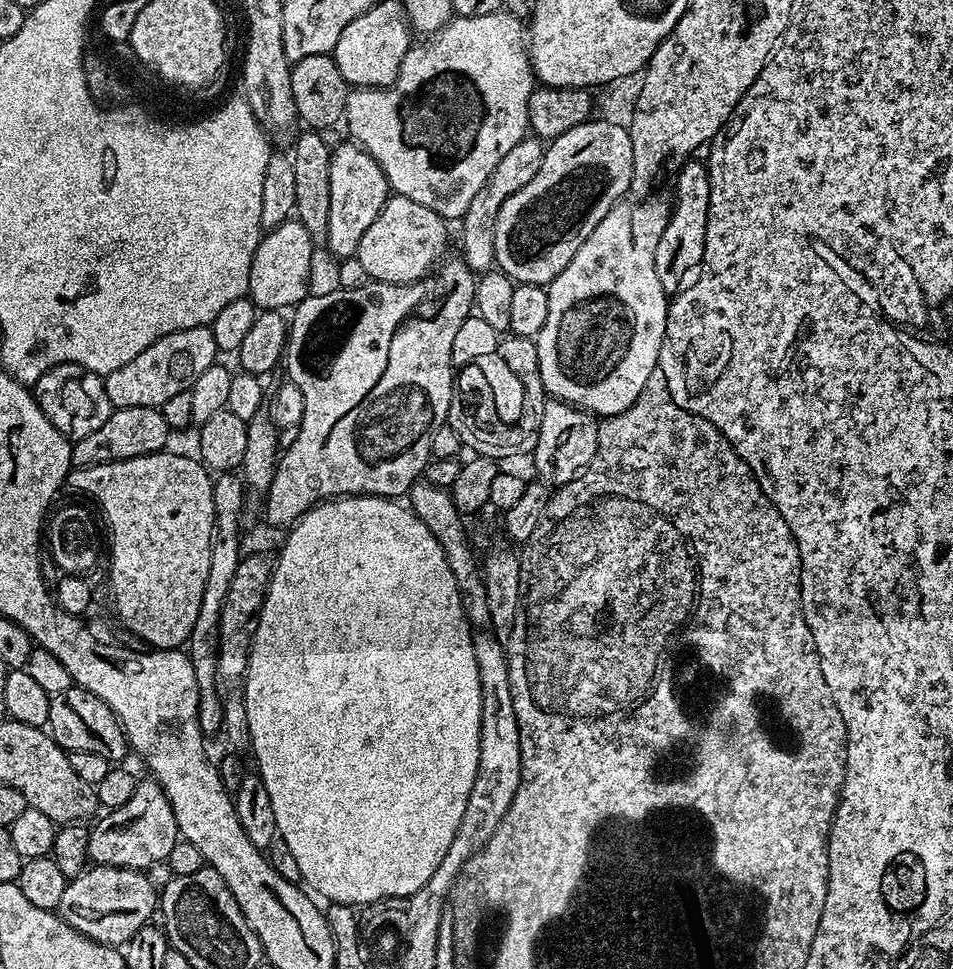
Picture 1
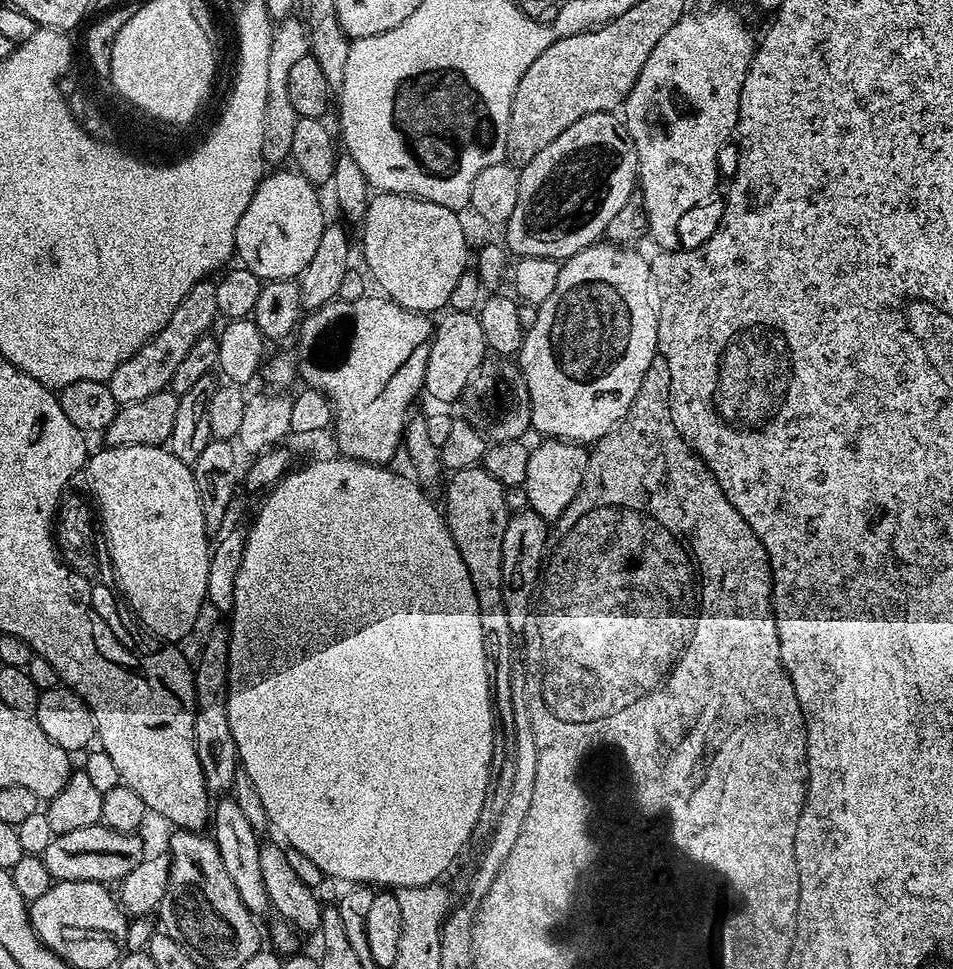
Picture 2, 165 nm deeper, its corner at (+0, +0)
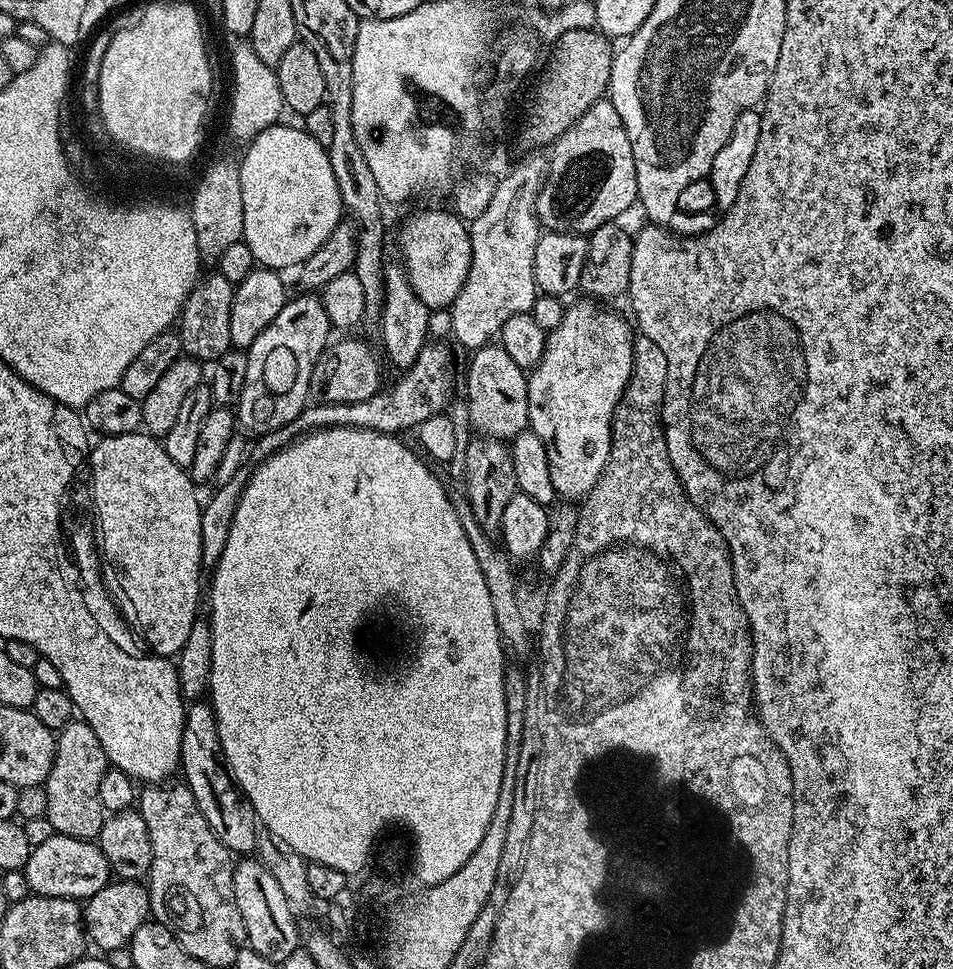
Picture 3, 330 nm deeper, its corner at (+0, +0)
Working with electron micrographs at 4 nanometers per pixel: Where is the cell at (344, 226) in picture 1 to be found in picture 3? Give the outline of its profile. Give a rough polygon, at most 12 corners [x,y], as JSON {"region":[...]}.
{"region":[[289,299],[247,349],[241,429],[306,406],[330,344],[323,299]]}

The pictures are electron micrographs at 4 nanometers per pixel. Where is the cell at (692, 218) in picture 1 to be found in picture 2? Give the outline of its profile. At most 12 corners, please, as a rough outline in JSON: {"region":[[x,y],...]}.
{"region":[[743,14],[684,15],[622,105],[651,239],[711,201],[756,55]]}

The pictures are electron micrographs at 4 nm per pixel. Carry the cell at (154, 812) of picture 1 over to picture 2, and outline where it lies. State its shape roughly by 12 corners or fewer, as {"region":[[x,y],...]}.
{"region":[[103,823],[53,836],[53,881],[111,885],[146,859],[136,834]]}

